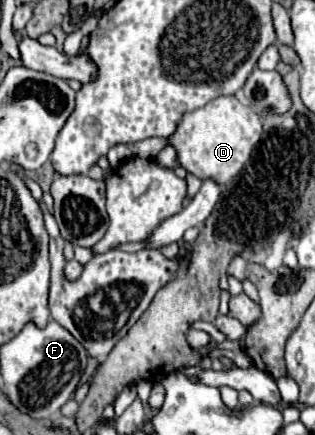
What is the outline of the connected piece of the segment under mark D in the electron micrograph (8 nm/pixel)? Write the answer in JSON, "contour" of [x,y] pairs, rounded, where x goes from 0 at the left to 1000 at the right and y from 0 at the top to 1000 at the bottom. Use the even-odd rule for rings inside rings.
{"contour":[[[695,221],[657,244],[619,257],[581,262],[556,308],[543,308],[543,336],[562,349],[562,372],[632,414],[683,414],[708,428],[733,418],[771,377],[790,368],[810,331],[829,317],[829,276],[803,248],[759,221]]]}

